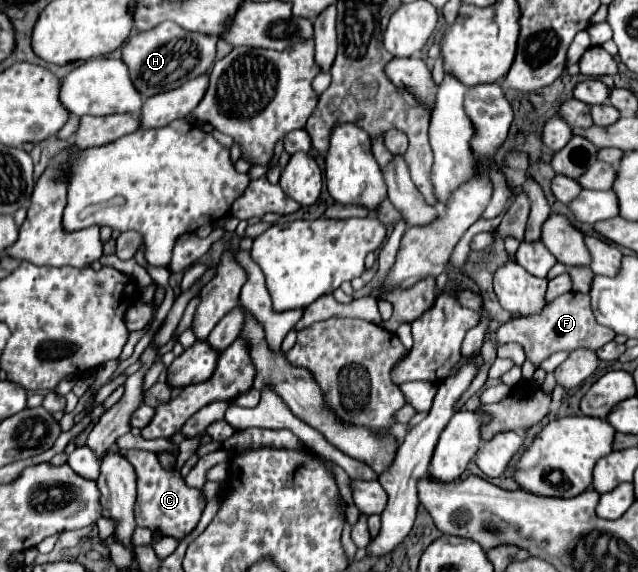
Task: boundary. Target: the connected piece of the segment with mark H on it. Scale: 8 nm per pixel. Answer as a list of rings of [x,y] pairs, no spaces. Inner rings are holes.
[[[166,21],[150,31],[136,33],[122,49],[122,61],[130,67],[134,87],[142,97],[152,97],[162,91],[172,91],[206,73],[216,59],[216,37],[184,31],[182,27]]]

